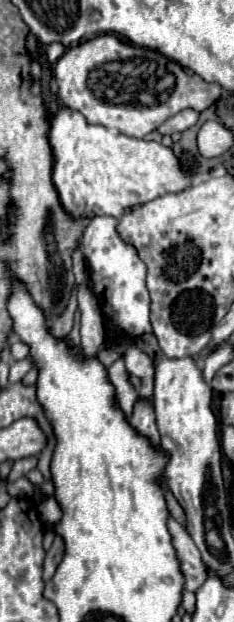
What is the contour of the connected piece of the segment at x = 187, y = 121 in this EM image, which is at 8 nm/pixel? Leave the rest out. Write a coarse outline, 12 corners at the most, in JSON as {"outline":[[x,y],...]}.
{"outline":[[197,111],[173,115],[161,123],[159,133],[171,135],[193,127],[199,119]]}

